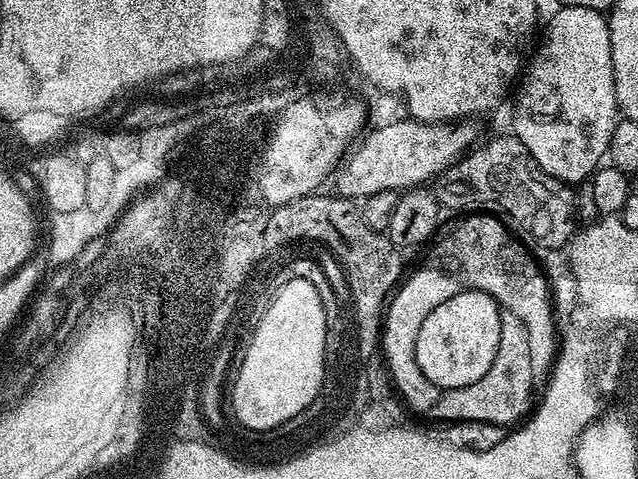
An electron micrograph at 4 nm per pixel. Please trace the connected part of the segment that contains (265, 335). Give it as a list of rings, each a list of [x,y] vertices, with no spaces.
[[[292,279],[278,289],[272,303],[264,308],[264,316],[250,335],[252,344],[244,351],[240,371],[235,372],[230,400],[233,413],[242,426],[251,430],[273,430],[292,417],[298,417],[316,398],[323,375],[318,371],[318,347],[326,333],[325,296],[310,280]]]

